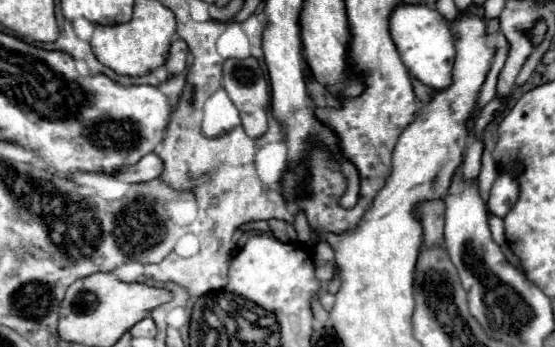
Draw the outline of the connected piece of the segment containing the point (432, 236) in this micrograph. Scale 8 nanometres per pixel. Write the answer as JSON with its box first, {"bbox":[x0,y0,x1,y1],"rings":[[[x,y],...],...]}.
{"bbox":[421,202,445,248],"rings":[[[425,202],[425,206],[421,206],[421,222],[427,248],[443,244],[443,222],[445,222],[443,216],[445,216],[443,202]]]}

